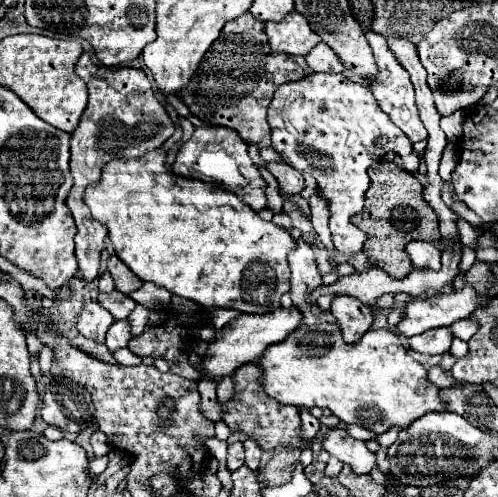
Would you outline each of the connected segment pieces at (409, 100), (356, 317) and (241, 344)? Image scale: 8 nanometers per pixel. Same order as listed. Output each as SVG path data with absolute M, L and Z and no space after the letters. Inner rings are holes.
M368 31L368 33L366 33L366 39L368 39L368 43L370 43L372 51L374 51L374 57L376 57L376 63L378 63L378 69L380 69L378 77L374 77L374 79L370 81L370 89L372 89L378 105L380 105L382 111L388 113L390 119L410 137L412 143L416 143L416 141L420 141L420 139L426 139L428 133L426 133L426 129L424 129L424 125L422 125L422 121L420 121L420 117L418 117L418 109L416 109L416 103L414 103L414 87L412 87L412 83L410 83L410 75L408 75L406 69L398 63L398 59L394 57L394 53L390 51L388 41L386 41L384 35L378 35L378 33L374 33L374 31Z
M334 297L330 313L336 317L344 341L348 343L356 343L372 325L372 311L366 305L360 305L360 301L356 301L354 297Z
M278 307L270 313L264 315L254 315L254 313L242 313L238 319L230 321L222 331L216 333L214 343L208 345L208 351L204 355L204 369L214 375L216 379L222 379L224 375L234 373L244 363L254 363L260 359L260 355L274 343L284 341L296 327L302 325L302 311L298 307Z

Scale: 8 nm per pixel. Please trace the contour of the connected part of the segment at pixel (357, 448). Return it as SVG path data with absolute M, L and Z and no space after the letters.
M334 427L322 445L324 451L328 451L332 457L340 459L342 463L350 465L354 473L358 475L368 475L376 465L378 465L378 457L376 453L372 453L364 441L358 441L354 437L350 437L344 429Z

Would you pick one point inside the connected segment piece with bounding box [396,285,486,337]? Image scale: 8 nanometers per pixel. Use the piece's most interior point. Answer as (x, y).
(420, 315)

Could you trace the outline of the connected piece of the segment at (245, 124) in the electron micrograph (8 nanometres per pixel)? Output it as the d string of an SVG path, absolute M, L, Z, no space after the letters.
M250 11L242 13L234 21L224 25L220 37L212 43L192 81L178 93L188 105L190 113L206 123L230 127L240 133L248 143L258 143L268 133L266 109L272 101L272 93L286 81L296 81L306 73L290 61L288 55L280 55L270 49L264 33L264 21L256 19Z

